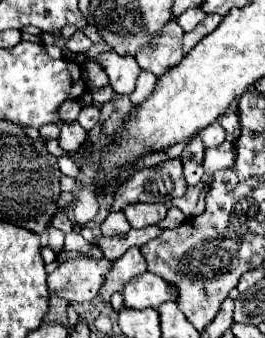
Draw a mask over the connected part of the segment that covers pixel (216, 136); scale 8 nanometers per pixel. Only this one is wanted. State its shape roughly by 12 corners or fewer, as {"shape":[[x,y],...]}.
{"shape":[[218,122],[200,130],[206,148],[224,142],[226,132]]}

